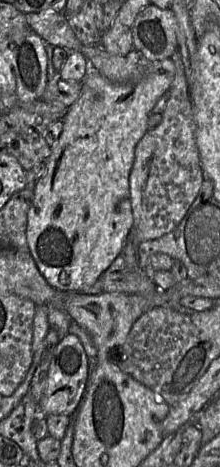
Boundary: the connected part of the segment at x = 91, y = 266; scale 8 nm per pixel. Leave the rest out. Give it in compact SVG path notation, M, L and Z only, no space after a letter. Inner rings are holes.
M171 58L160 61L138 60L137 63L143 67L143 77L133 83L114 83L97 71L89 71L85 79L82 81L83 86L79 98L71 107L69 107L68 112L63 119L64 128L47 160L46 174L36 182L36 186L33 190L33 200L27 214L26 235L28 251L45 280L50 286L57 290L81 292L94 285L113 261L123 252L129 232L133 226L129 175L135 158L135 147L148 131L147 120L151 115L153 106L157 100L170 89L175 76L175 64Z

